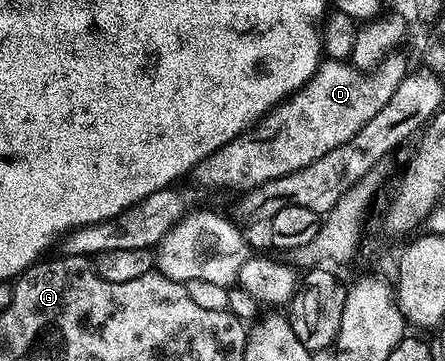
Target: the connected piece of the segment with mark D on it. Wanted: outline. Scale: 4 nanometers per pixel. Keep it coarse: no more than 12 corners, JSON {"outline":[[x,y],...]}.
{"outline":[[327,59],[193,172],[246,193],[345,145],[405,78]]}

